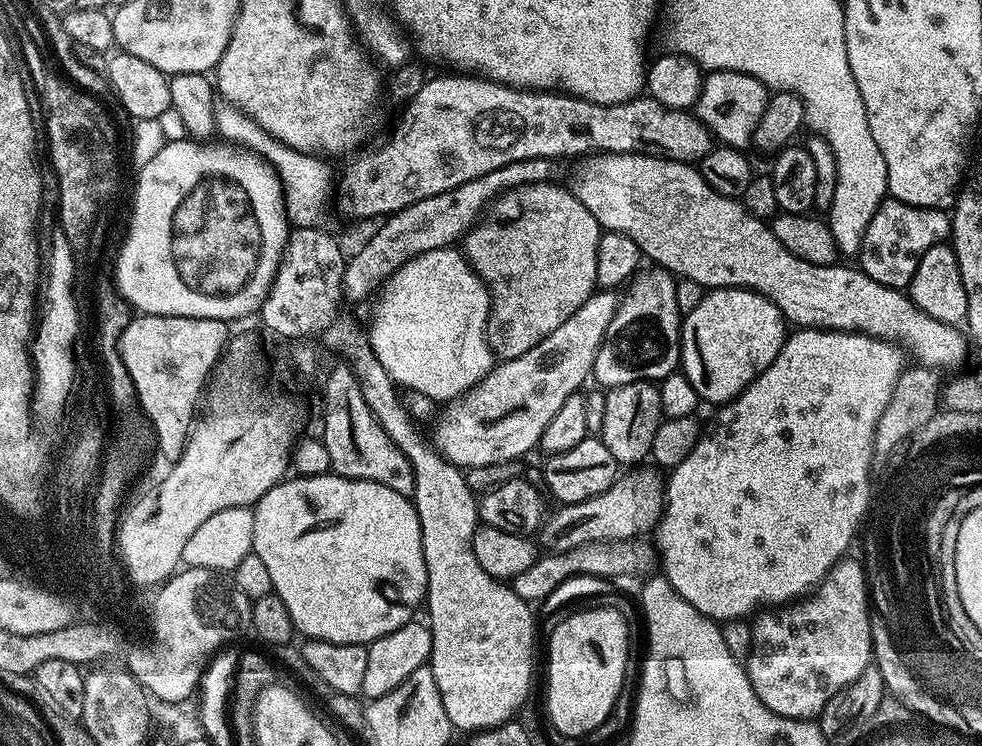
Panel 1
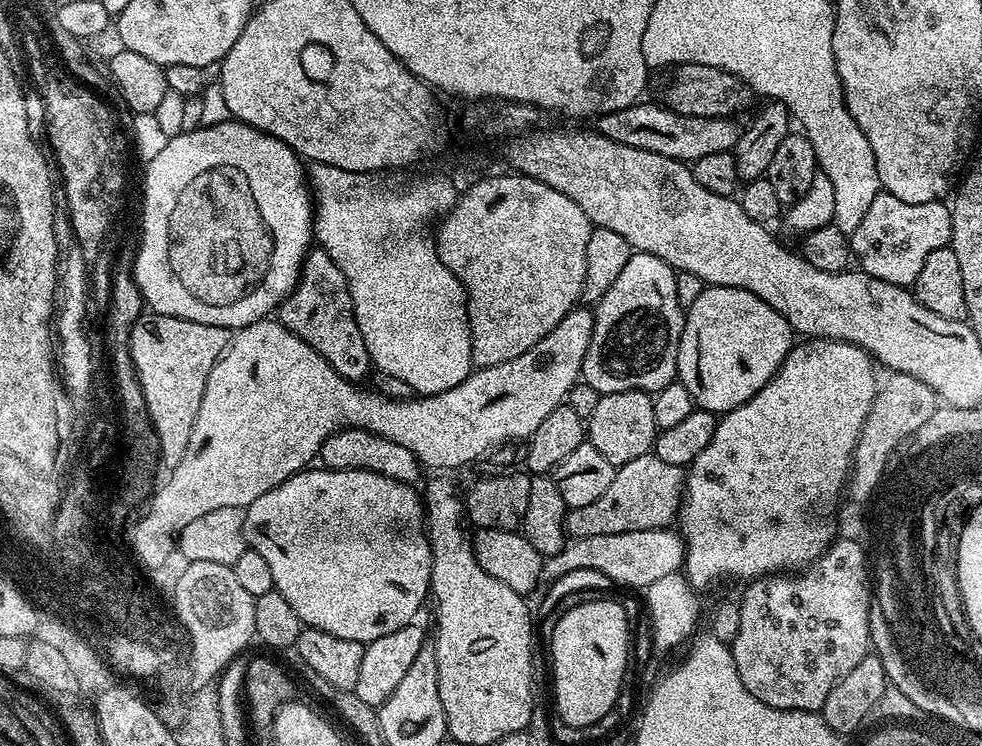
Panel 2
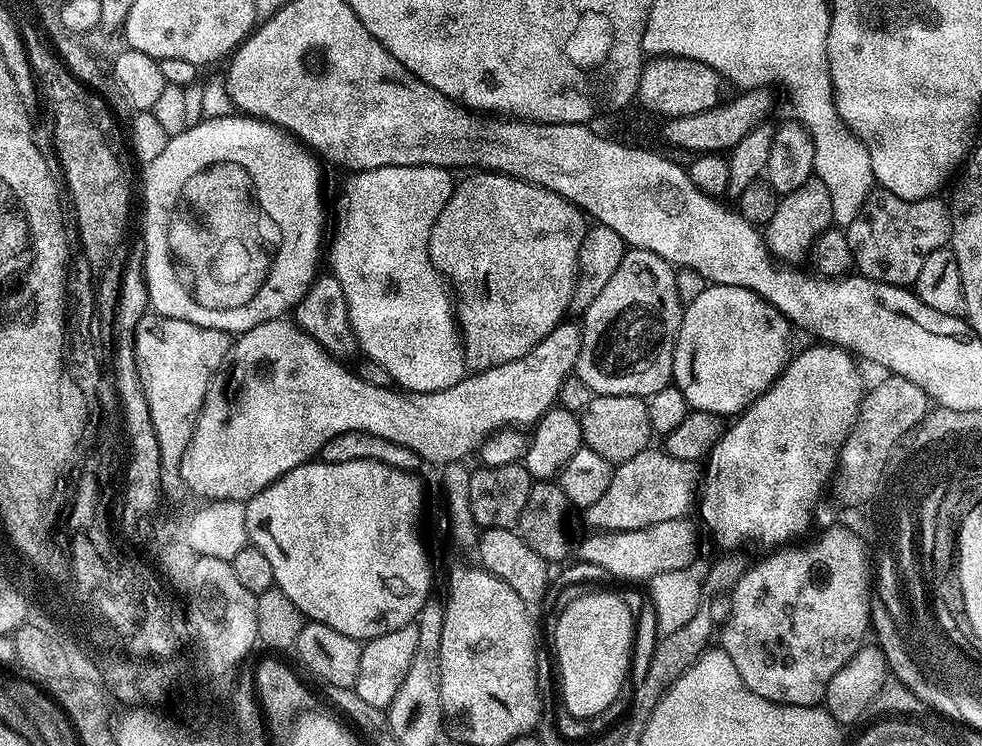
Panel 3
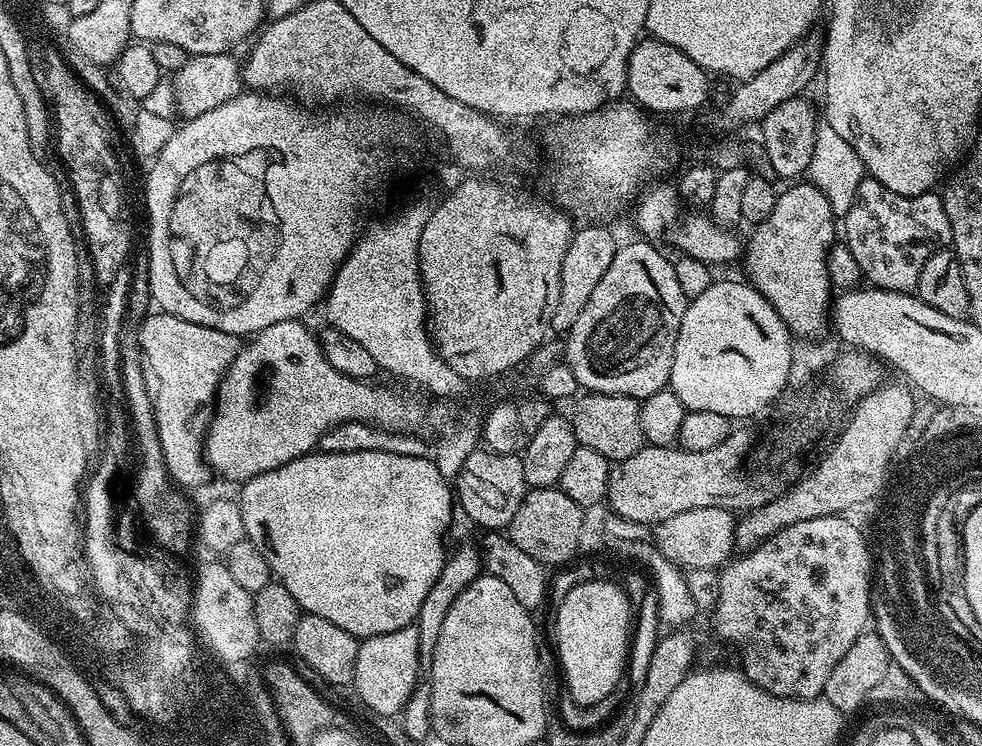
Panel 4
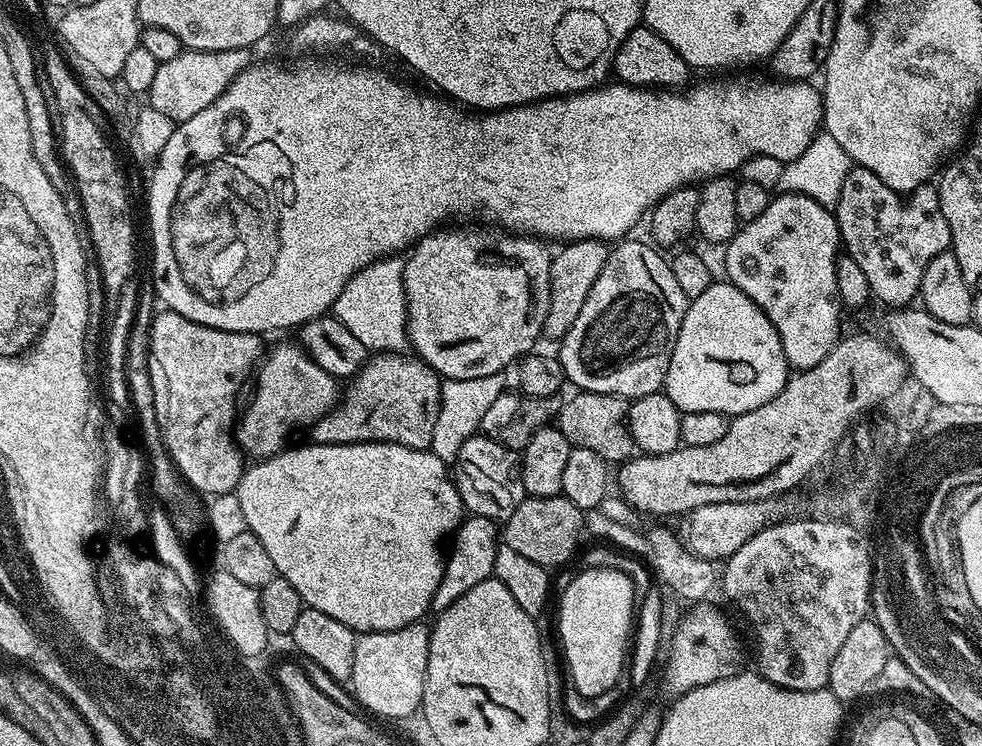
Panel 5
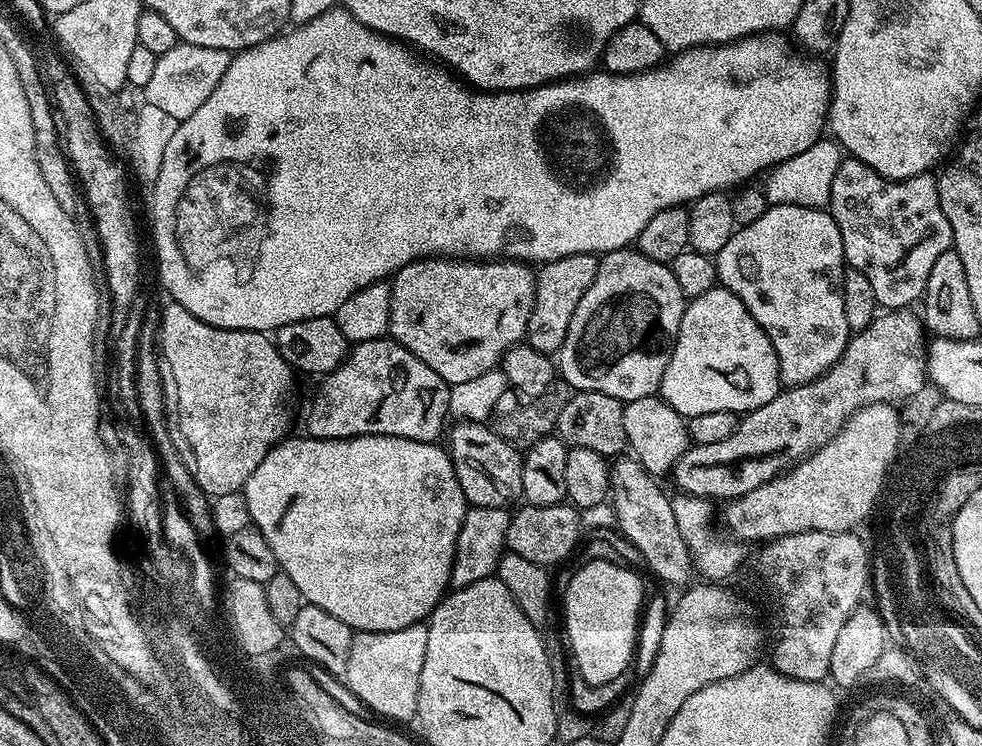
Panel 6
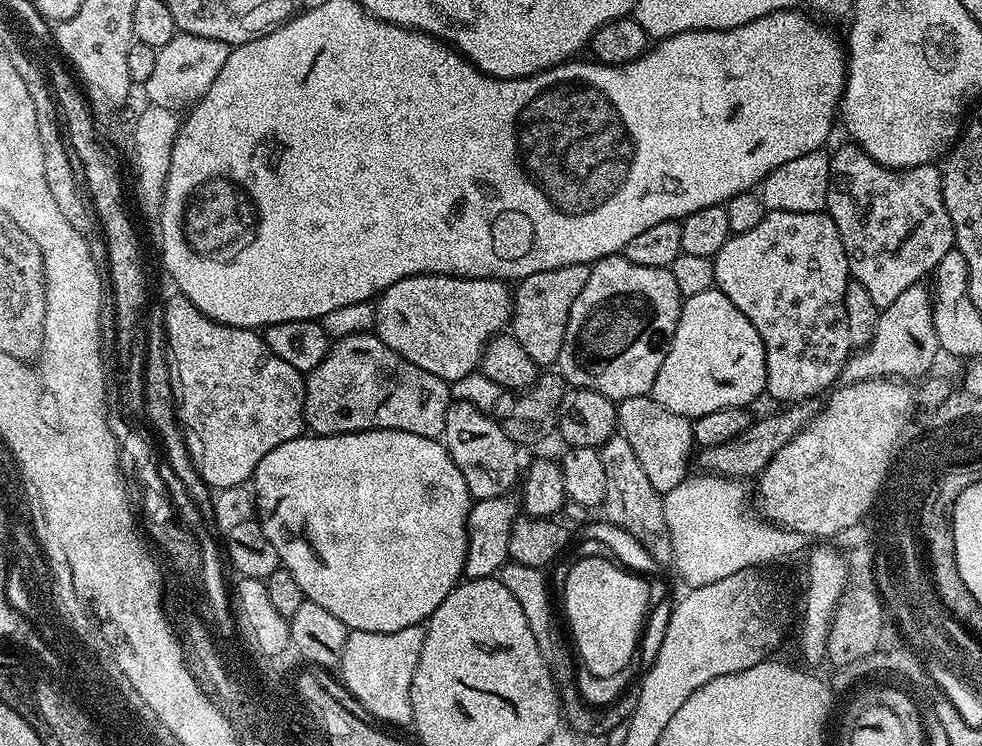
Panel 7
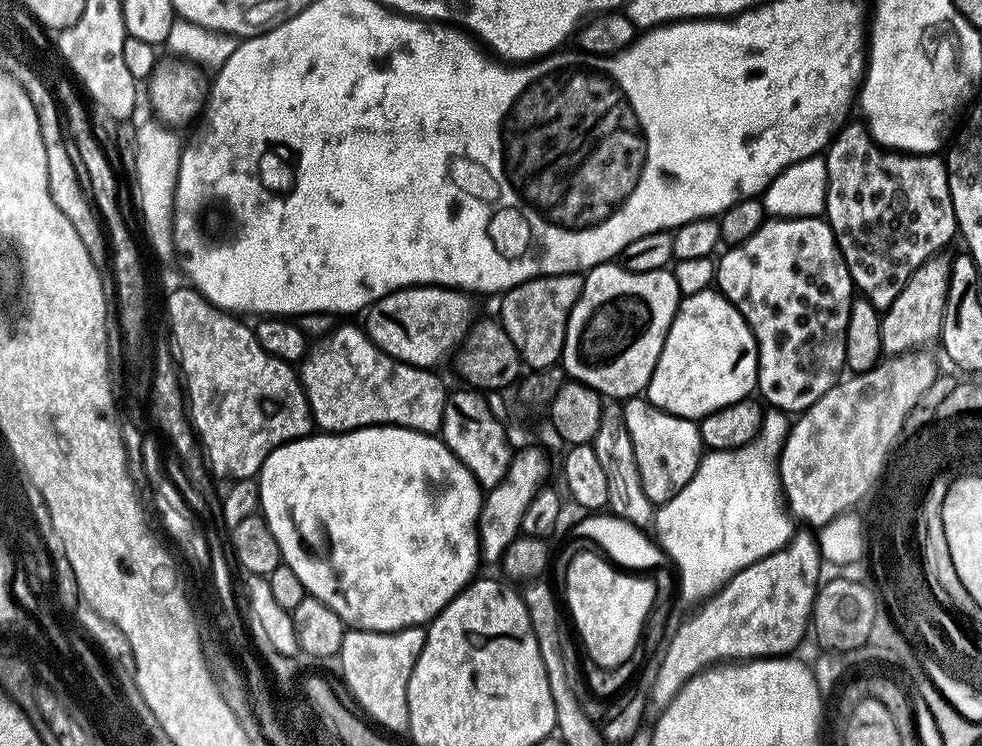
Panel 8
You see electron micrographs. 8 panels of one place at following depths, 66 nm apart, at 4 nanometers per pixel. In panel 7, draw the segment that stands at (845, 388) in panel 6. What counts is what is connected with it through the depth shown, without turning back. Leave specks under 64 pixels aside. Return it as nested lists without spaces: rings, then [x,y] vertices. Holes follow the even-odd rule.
[[[919,283],[898,294],[890,306],[882,309],[872,339],[863,350],[853,351],[844,364],[842,376],[850,384],[885,378],[916,382],[933,371],[932,363],[939,352],[940,343],[932,317],[932,293],[923,283]],[[788,406],[784,412],[776,412],[773,416],[764,416],[757,419],[748,431],[743,432],[738,438],[726,442],[722,446],[705,448],[699,453],[700,464],[705,473],[714,476],[727,476],[729,478],[745,478],[744,476],[759,477],[764,467],[772,461],[774,454],[782,450],[792,438],[803,430],[810,419],[810,412],[804,406]]]

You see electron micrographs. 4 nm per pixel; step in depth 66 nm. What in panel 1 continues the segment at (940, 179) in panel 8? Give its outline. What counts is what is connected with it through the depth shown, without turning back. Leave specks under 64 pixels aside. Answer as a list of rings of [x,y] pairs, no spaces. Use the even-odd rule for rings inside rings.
[[[886,198],[880,203],[878,210],[874,210],[870,226],[866,226],[866,234],[858,253],[858,267],[861,272],[874,278],[874,282],[882,282],[882,286],[907,289],[914,278],[914,270],[918,270],[922,254],[945,243],[951,230],[952,221],[943,208],[919,208],[901,200]]]

